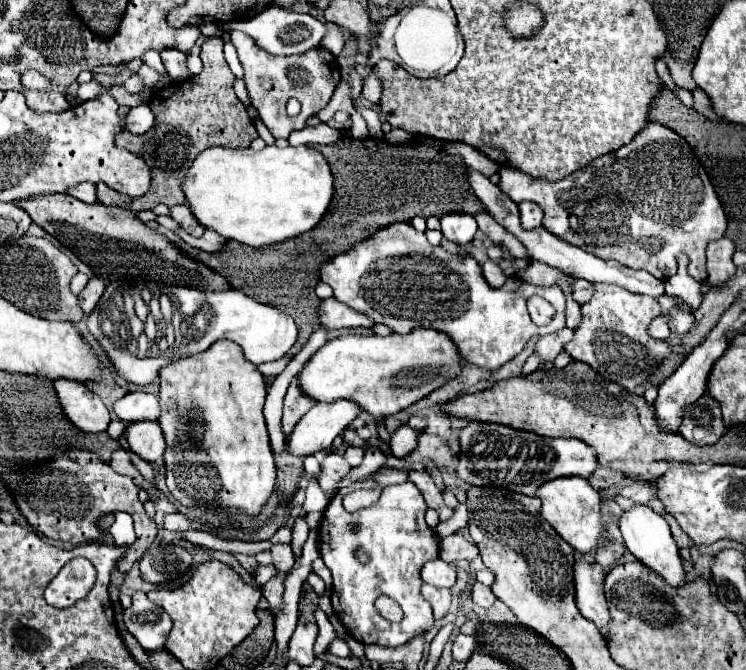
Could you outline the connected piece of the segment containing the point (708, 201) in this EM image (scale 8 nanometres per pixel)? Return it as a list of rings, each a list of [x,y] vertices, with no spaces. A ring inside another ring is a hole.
[[[650,123],[626,147],[594,159],[584,169],[560,181],[530,179],[530,175],[522,175],[512,167],[500,167],[498,173],[500,189],[516,205],[522,201],[532,201],[542,207],[544,227],[550,233],[600,259],[616,259],[622,265],[646,269],[660,281],[666,281],[666,277],[676,273],[680,253],[688,255],[688,273],[696,281],[706,281],[706,245],[710,239],[720,239],[726,231],[726,213],[696,153],[684,137],[660,123]]]

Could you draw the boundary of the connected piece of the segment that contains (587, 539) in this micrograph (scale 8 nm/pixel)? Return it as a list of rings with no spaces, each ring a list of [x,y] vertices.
[[[570,477],[570,479],[554,479],[552,483],[544,483],[538,489],[538,499],[542,501],[542,517],[552,523],[556,533],[572,545],[578,553],[586,555],[596,551],[598,547],[606,545],[608,539],[608,527],[602,521],[600,513],[600,497],[598,491],[594,491],[586,479],[582,477]]]

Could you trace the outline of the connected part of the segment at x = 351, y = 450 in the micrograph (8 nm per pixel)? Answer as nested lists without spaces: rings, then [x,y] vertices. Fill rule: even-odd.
[[[364,445],[364,447],[348,447],[346,453],[344,453],[344,457],[346,457],[348,463],[352,463],[352,467],[358,467],[366,451],[368,451],[368,445]]]

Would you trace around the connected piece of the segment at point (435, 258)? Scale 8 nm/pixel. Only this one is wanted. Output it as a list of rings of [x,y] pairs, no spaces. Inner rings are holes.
[[[394,223],[394,227],[386,227],[386,231],[378,231],[378,235],[372,235],[370,239],[366,239],[366,243],[358,243],[358,247],[352,247],[350,251],[336,255],[330,263],[322,265],[320,279],[334,289],[334,297],[338,301],[358,311],[366,311],[376,323],[384,323],[396,333],[410,333],[418,327],[446,333],[454,341],[458,353],[468,363],[486,371],[496,371],[504,363],[514,359],[532,337],[548,335],[566,327],[564,325],[566,299],[560,287],[544,289],[530,283],[522,283],[516,277],[510,277],[504,287],[492,289],[484,281],[480,265],[470,255],[460,257],[444,251],[442,247],[432,247],[426,241],[424,233],[416,233],[412,223]],[[534,295],[544,297],[556,309],[554,319],[546,327],[534,325],[528,315],[526,301]]]

